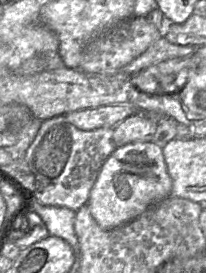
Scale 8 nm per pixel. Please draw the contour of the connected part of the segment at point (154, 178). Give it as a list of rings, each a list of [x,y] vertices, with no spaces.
[[[132,142],[117,147],[103,163],[87,205],[98,225],[106,230],[134,220],[149,207],[171,196],[172,179],[162,148],[149,142]]]

